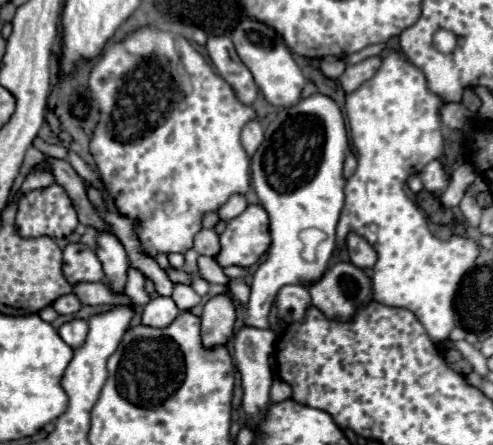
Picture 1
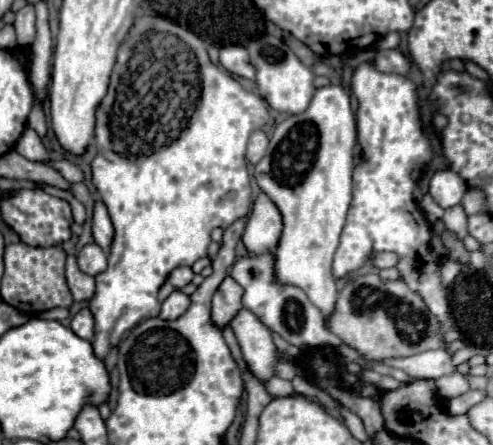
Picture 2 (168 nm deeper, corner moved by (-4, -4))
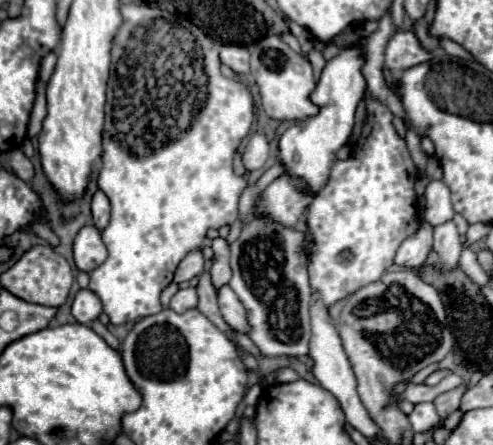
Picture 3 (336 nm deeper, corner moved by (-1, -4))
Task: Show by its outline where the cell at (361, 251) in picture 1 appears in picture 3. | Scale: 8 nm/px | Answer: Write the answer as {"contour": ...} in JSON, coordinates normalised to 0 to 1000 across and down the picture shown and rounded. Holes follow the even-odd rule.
{"contour":[[[858,499],[850,517],[813,548],[813,557],[801,571],[801,593],[822,602],[850,602],[862,593],[866,571],[874,566],[874,535],[878,535],[878,508]]]}

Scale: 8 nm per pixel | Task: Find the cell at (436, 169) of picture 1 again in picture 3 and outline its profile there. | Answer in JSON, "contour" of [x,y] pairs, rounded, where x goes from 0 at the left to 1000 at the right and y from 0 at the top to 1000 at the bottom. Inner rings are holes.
{"contour":[[[874,404],[862,427],[862,494],[874,508],[915,494],[923,481],[915,458],[915,427],[899,404]]]}

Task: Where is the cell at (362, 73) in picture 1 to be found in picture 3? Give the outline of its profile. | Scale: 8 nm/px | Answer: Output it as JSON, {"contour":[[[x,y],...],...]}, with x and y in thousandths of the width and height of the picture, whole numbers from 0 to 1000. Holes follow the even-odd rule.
{"contour":[[[805,72],[789,90],[785,112],[781,112],[781,148],[801,166],[822,162],[846,144],[858,144],[870,130],[874,121],[854,108],[838,72]]]}

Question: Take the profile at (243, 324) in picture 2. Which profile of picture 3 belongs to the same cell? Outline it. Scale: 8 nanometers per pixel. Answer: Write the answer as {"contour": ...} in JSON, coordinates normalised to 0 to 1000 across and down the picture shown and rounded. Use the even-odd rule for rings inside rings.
{"contour":[[[456,643],[456,647],[444,647],[440,665],[444,665],[444,692],[448,692],[452,719],[456,719],[477,746],[485,746],[485,751],[505,751],[509,733],[505,733],[505,724],[501,724],[501,697],[497,697],[497,688],[481,674],[477,656],[473,656],[465,643]]]}

